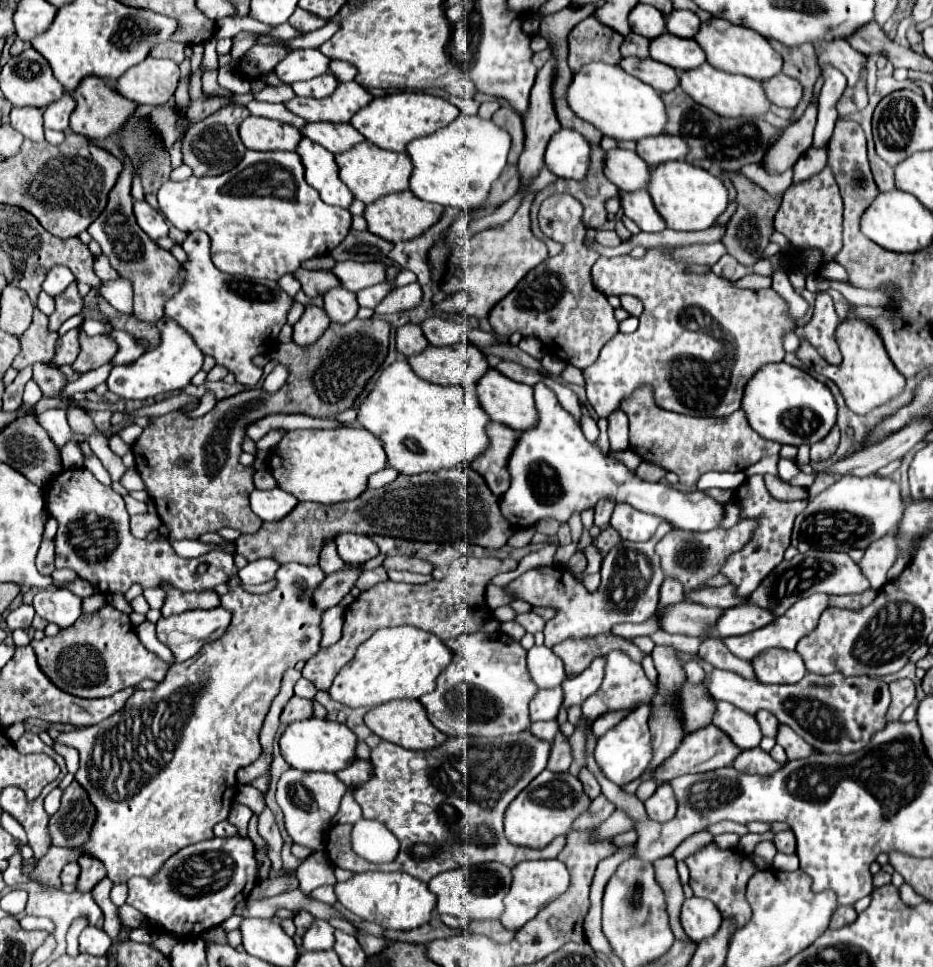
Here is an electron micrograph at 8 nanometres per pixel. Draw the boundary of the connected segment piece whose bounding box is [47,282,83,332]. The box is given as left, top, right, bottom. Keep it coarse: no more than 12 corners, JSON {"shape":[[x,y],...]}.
{"shape":[[77,282],[55,298],[47,330],[57,332],[67,318],[79,314],[83,300]]}

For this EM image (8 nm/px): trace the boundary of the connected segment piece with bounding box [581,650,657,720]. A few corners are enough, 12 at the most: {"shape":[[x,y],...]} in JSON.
{"shape":[[623,650],[605,658],[603,684],[581,706],[589,720],[651,704],[657,686]]}

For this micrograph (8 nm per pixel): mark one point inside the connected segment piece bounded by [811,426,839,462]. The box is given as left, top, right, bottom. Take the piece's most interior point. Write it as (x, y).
(827, 446)

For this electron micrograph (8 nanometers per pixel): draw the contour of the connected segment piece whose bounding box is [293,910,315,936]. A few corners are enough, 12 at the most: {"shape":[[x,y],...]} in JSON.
{"shape":[[301,910],[295,916],[297,936],[303,936],[315,916]]}

